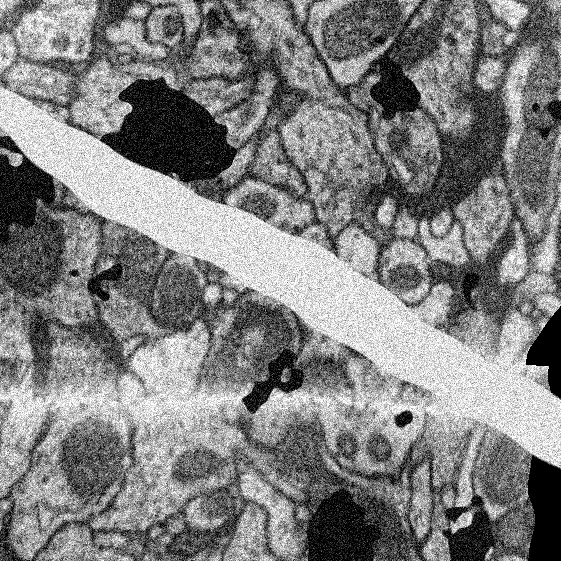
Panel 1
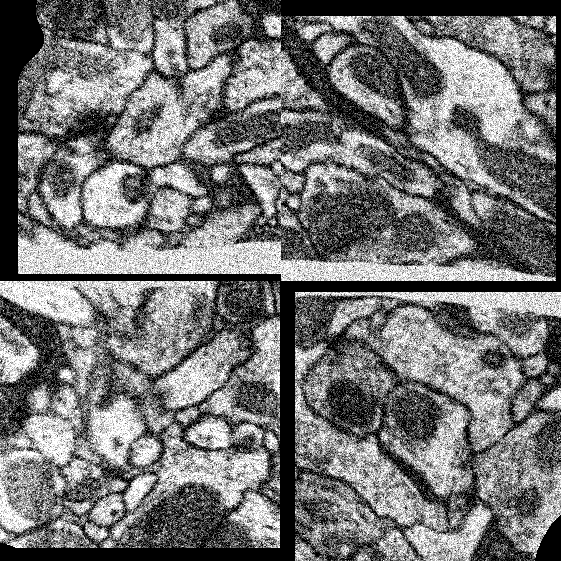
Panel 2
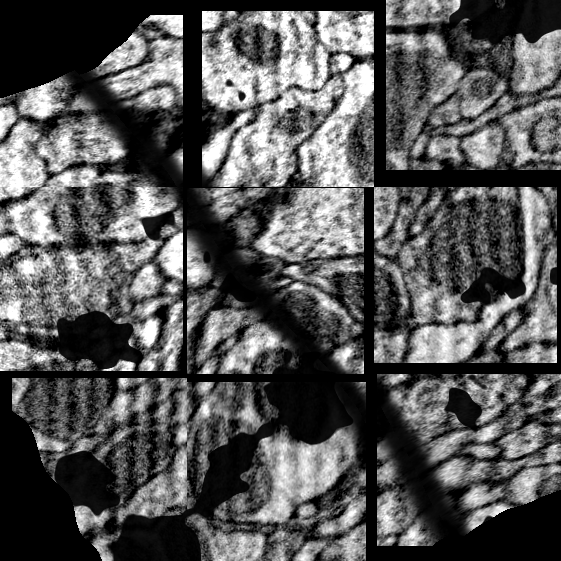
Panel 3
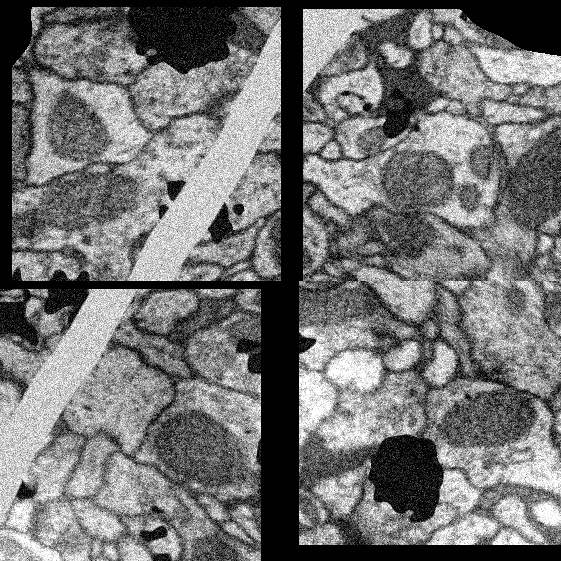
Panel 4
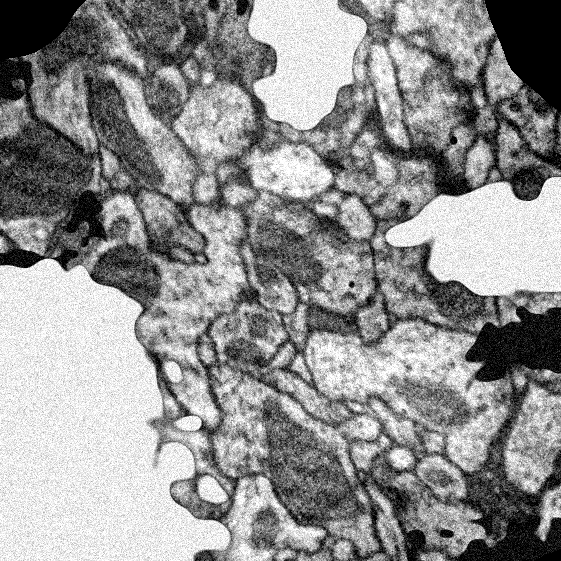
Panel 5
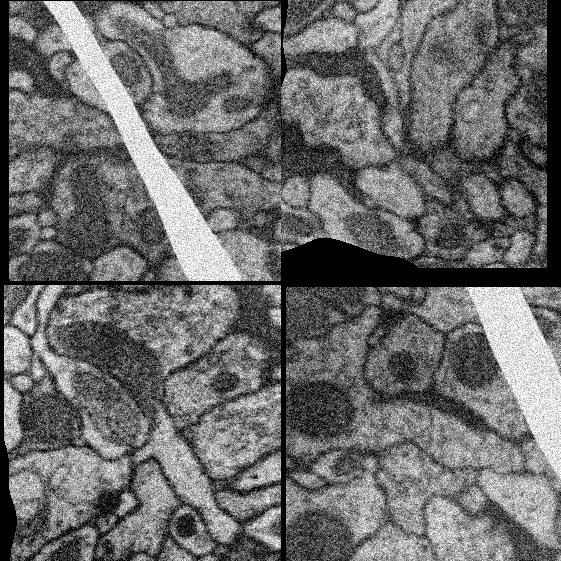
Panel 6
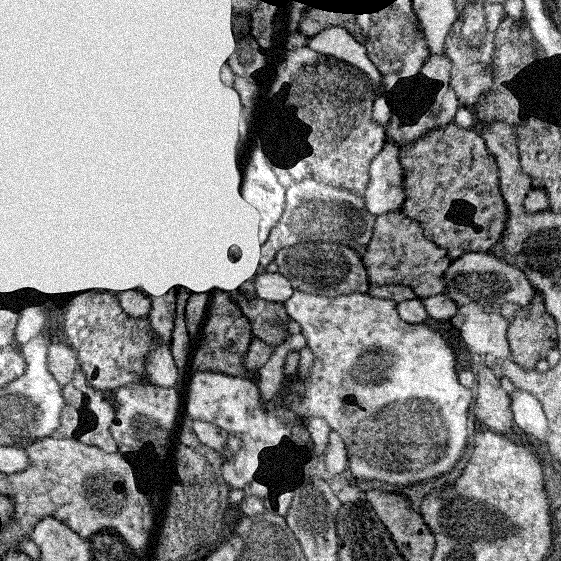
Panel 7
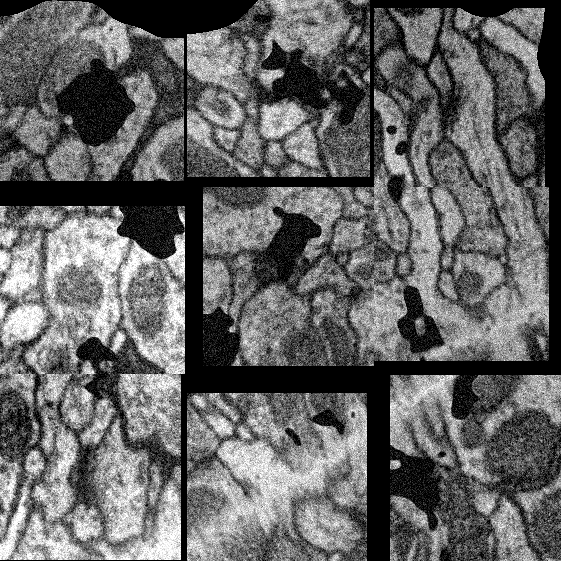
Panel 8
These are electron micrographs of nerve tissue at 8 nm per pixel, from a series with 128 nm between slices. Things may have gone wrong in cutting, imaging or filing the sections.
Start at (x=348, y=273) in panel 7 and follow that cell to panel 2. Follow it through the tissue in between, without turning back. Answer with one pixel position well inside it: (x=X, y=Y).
(x=262, y=180)

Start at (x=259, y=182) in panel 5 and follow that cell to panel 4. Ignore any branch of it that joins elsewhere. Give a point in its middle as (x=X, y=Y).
(x=446, y=364)

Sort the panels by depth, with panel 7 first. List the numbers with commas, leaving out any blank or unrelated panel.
7, 3, 8, 5, 4, 1, 6, 2

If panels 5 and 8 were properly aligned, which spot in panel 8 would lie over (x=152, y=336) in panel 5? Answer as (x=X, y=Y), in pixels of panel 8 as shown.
(x=434, y=295)

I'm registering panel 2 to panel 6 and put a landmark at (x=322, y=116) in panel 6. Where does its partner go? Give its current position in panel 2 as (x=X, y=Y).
(x=6, y=352)

